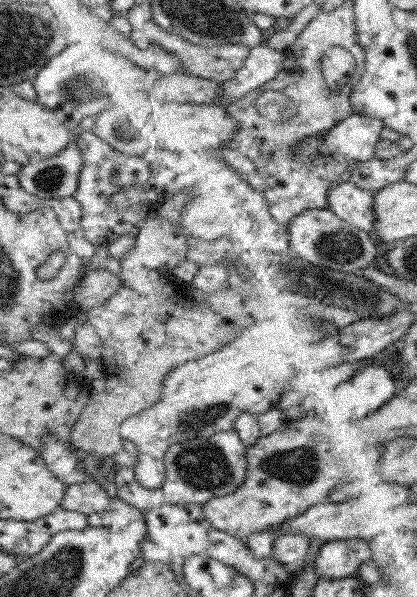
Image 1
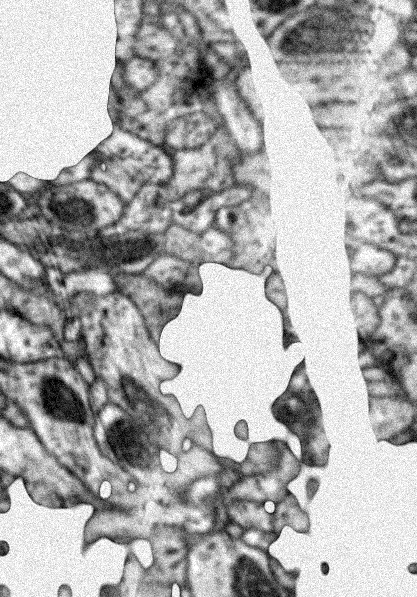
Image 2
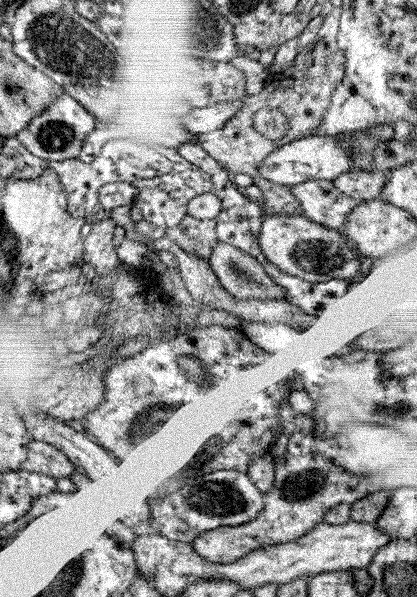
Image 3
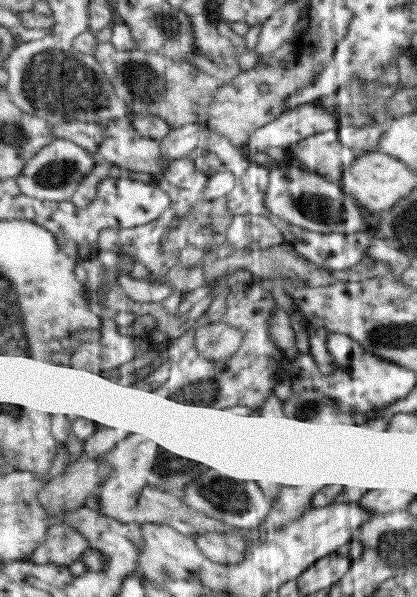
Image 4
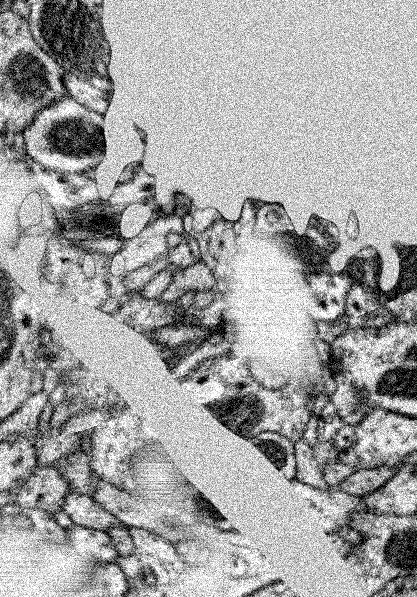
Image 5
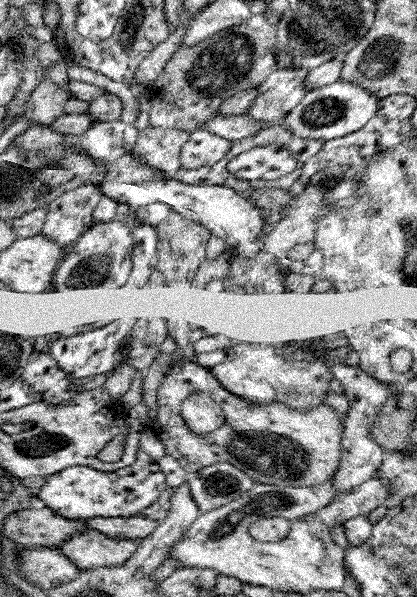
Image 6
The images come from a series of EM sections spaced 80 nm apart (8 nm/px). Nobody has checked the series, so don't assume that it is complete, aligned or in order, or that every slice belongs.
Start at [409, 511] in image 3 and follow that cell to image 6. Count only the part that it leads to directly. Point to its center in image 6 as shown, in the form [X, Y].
[87, 549]

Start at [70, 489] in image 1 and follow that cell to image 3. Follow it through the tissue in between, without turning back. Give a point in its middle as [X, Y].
[46, 458]

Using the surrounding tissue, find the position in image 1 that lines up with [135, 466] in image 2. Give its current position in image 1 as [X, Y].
[203, 490]

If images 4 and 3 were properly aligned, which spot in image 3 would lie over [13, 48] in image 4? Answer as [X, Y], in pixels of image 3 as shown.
[16, 0]

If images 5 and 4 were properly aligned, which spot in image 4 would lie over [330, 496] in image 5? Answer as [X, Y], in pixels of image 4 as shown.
[313, 523]

